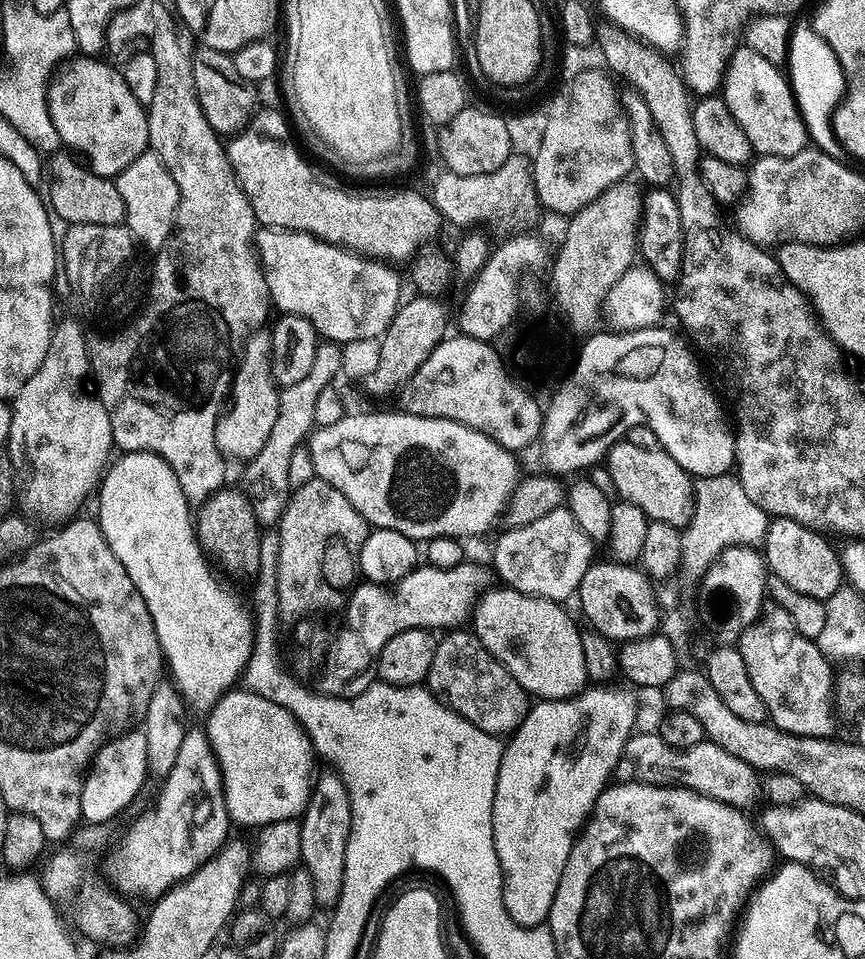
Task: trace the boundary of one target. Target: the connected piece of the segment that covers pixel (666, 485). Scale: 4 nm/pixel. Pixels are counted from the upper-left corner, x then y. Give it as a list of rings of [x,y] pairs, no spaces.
[[[625,438],[608,451],[607,464],[608,476],[616,487],[615,495],[619,499],[638,506],[638,510],[648,515],[649,521],[666,522],[681,530],[688,525],[696,501],[694,480],[685,468],[670,458],[670,454],[660,448],[642,450]]]

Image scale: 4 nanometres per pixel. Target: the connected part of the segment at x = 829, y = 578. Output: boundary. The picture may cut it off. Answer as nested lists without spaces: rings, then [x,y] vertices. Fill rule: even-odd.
[[[777,516],[769,519],[762,545],[769,573],[782,578],[786,586],[799,590],[810,598],[828,600],[834,590],[845,587],[846,581],[837,545],[832,545],[827,538],[829,539],[823,531],[808,528],[802,522],[794,522],[790,518]]]

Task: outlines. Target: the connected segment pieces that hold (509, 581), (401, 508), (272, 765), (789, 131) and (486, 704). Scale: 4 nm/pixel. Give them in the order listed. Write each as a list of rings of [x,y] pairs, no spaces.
[[[568,507],[550,510],[546,518],[521,528],[512,526],[496,540],[492,548],[492,564],[503,583],[527,596],[541,596],[557,602],[577,595],[582,574],[594,563],[594,542],[578,526]]]
[[[403,410],[396,412],[360,412],[357,416],[345,414],[340,421],[325,428],[317,427],[309,435],[306,441],[308,454],[314,462],[314,470],[317,477],[326,481],[334,490],[342,490],[346,498],[350,501],[350,506],[362,514],[362,518],[372,528],[385,528],[386,530],[398,530],[398,534],[406,534],[406,538],[417,542],[427,542],[439,536],[454,536],[465,538],[464,536],[480,536],[483,532],[488,532],[505,515],[511,498],[516,493],[516,487],[522,479],[522,471],[516,465],[517,457],[508,452],[498,442],[494,442],[486,434],[474,430],[465,424],[459,424],[453,420],[444,418],[422,418]]]
[[[229,690],[207,713],[206,731],[208,741],[216,755],[220,767],[220,777],[224,783],[224,801],[229,821],[233,825],[245,824],[248,828],[259,830],[266,824],[296,820],[304,815],[304,808],[312,793],[312,760],[314,751],[310,738],[304,733],[304,727],[297,722],[294,714],[278,702],[262,698],[256,692],[247,690]]]
[[[737,47],[724,72],[722,95],[734,122],[742,126],[756,156],[781,156],[790,158],[809,147],[808,127],[796,104],[789,77],[777,65],[754,54],[754,50]]]
[[[452,630],[439,637],[426,687],[459,716],[478,726],[478,730],[486,730],[491,736],[507,737],[526,718],[530,707],[529,693],[514,679],[510,670],[506,670],[506,666],[482,646],[475,632],[460,631],[464,630]]]

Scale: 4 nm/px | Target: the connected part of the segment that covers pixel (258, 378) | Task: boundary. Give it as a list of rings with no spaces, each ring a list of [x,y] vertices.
[[[268,330],[253,331],[238,353],[238,363],[232,372],[230,399],[216,419],[216,447],[225,457],[232,459],[233,456],[247,462],[253,460],[262,446],[266,446],[266,438],[270,438],[270,429],[278,418],[280,390],[272,373],[272,333]]]

